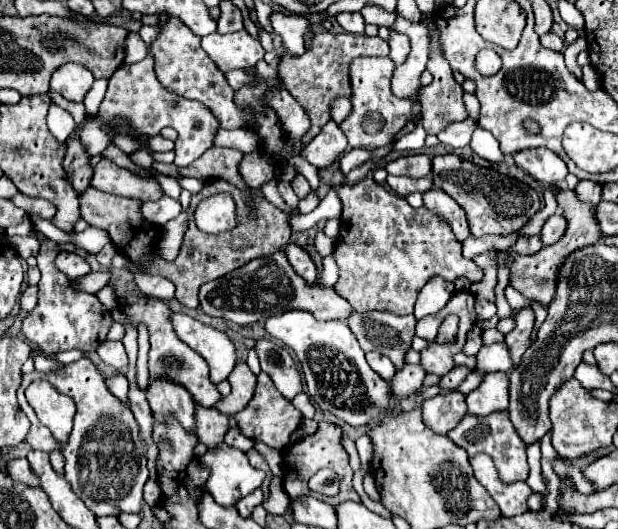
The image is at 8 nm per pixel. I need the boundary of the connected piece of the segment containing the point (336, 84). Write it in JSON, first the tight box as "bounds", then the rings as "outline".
{"bounds":[279,33,390,148],"outline":[[[317,33],[313,37],[313,45],[309,51],[305,51],[305,55],[293,59],[289,53],[283,55],[281,63],[279,63],[279,75],[285,87],[291,87],[291,95],[295,97],[297,103],[301,103],[301,107],[307,111],[309,119],[311,119],[311,127],[307,131],[307,135],[303,135],[301,139],[302,148],[313,139],[313,135],[317,135],[317,131],[321,131],[321,127],[329,121],[329,105],[335,97],[347,95],[345,91],[349,91],[349,63],[355,57],[361,56],[388,56],[390,48],[388,43],[379,37],[367,37],[367,35],[353,35],[353,33]]]}

